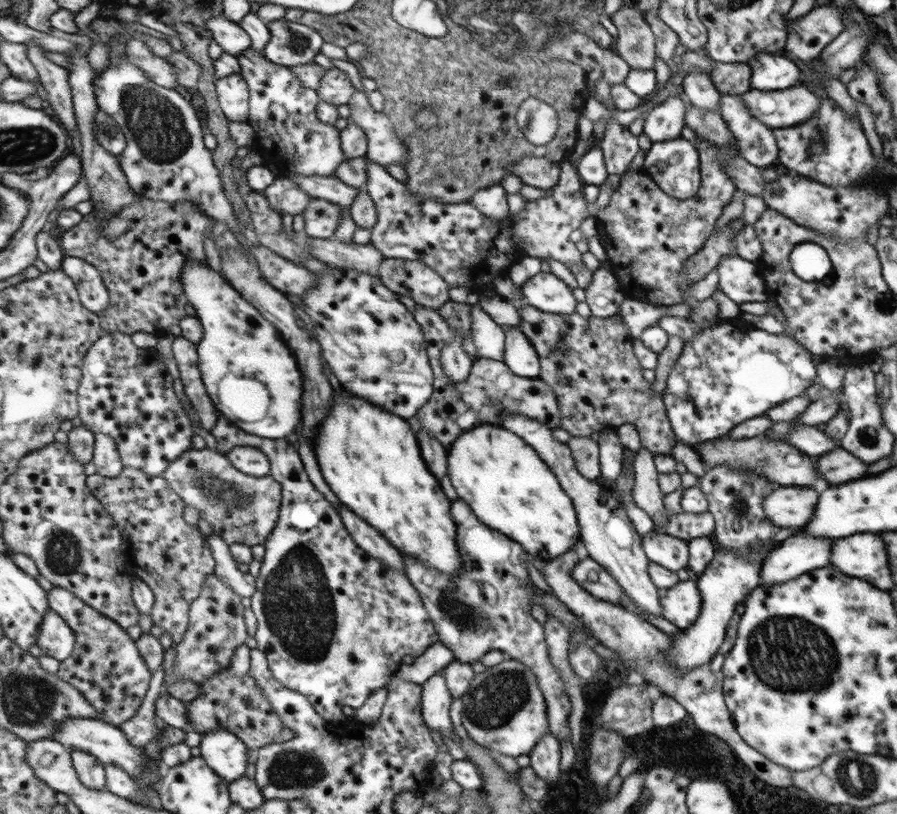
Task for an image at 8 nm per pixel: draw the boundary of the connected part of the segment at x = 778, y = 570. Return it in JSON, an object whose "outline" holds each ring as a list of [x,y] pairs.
{"outline":[[[813,534],[790,535],[776,549],[770,551],[768,557],[764,560],[761,568],[764,584],[761,586],[784,584],[788,580],[798,579],[800,575],[808,571],[815,571],[817,568],[827,567],[831,560],[832,542],[833,540],[830,540],[830,538],[816,537]]]}

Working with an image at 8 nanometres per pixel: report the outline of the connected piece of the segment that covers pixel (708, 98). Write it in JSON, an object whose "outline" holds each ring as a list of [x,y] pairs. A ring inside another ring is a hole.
{"outline":[[[698,67],[683,79],[683,95],[686,101],[694,104],[697,108],[719,113],[721,93],[712,83],[711,75]]]}

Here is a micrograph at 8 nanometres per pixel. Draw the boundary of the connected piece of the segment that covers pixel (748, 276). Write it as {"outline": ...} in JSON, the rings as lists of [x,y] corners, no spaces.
{"outline":[[[736,254],[723,257],[716,266],[718,288],[736,304],[768,300],[768,292],[760,264],[739,258]]]}

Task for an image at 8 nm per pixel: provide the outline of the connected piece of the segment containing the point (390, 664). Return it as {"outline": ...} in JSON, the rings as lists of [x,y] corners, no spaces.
{"outline":[[[218,409],[218,413],[220,420],[210,432],[217,438],[220,451],[230,454],[240,445],[260,448],[271,458],[271,476],[283,485],[279,527],[266,544],[266,555],[257,577],[258,591],[252,598],[251,608],[259,622],[255,634],[258,647],[268,653],[271,669],[278,680],[308,696],[326,720],[342,721],[348,706],[360,708],[376,690],[386,687],[403,663],[400,660],[403,656],[415,659],[439,640],[434,623],[406,572],[382,563],[356,544],[334,504],[312,484],[294,442],[248,434],[228,420],[222,410]]]}

